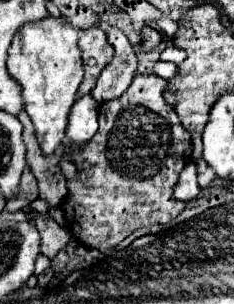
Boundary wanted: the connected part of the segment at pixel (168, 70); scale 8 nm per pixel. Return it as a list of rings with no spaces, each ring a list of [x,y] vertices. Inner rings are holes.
[[[157,61],[155,67],[153,67],[153,73],[169,81],[171,77],[177,75],[177,65],[175,63],[165,63],[165,61]]]

